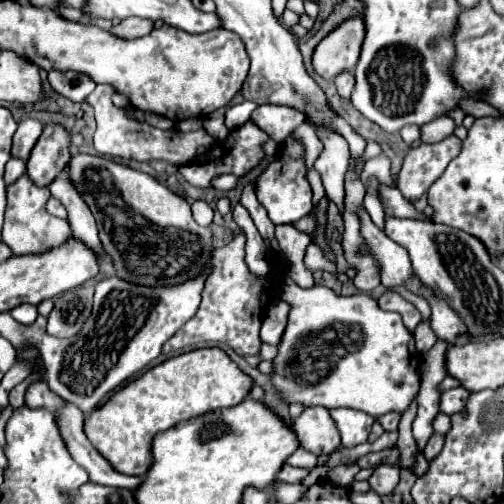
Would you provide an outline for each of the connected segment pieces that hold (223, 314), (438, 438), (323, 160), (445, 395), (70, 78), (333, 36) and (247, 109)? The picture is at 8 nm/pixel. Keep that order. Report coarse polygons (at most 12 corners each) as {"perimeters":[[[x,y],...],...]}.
{"perimeters":[[[242,233],[212,253],[198,313],[174,351],[220,341],[258,355],[262,291]],[[440,433],[428,439],[424,457],[428,461],[440,453],[444,437]],[[320,131],[324,151],[314,167],[326,197],[344,213],[348,143]],[[464,387],[440,393],[440,411],[454,415],[464,409],[470,391]],[[50,71],[58,95],[82,103],[96,87],[88,75]],[[354,17],[314,51],[324,79],[352,71],[364,41],[364,21]],[[252,101],[228,109],[226,127],[242,125],[256,109]]]}

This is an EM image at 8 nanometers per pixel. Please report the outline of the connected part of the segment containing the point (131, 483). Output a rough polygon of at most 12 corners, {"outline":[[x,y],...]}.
{"outline":[[64,403],[60,435],[92,483],[136,489],[142,479],[122,475],[90,445],[84,415]]}

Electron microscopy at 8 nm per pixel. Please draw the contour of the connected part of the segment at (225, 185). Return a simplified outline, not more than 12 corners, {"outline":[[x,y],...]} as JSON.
{"outline":[[224,174],[212,180],[212,186],[221,191],[236,187],[238,178]]}

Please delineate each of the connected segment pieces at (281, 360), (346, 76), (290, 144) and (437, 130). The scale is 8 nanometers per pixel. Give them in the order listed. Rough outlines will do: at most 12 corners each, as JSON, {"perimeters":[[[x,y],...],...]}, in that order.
{"perimeters":[[[302,289],[270,383],[286,405],[402,413],[420,353],[366,293]],[[340,73],[336,89],[340,97],[350,99],[354,89],[354,73]],[[288,137],[258,177],[256,197],[276,225],[312,211],[302,147]],[[440,117],[422,127],[422,141],[436,143],[452,133],[452,119]]]}

